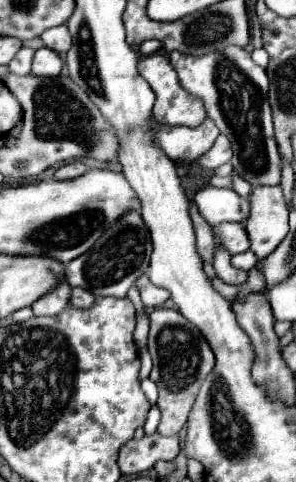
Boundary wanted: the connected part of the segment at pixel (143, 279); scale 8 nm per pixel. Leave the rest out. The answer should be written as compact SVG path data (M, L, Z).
M143 273L143 275L135 281L135 287L137 287L137 291L141 293L143 305L145 305L147 309L159 307L159 305L163 305L163 303L169 299L169 293L167 293L165 289L161 289L161 287L155 287L155 285L149 281L147 273Z

